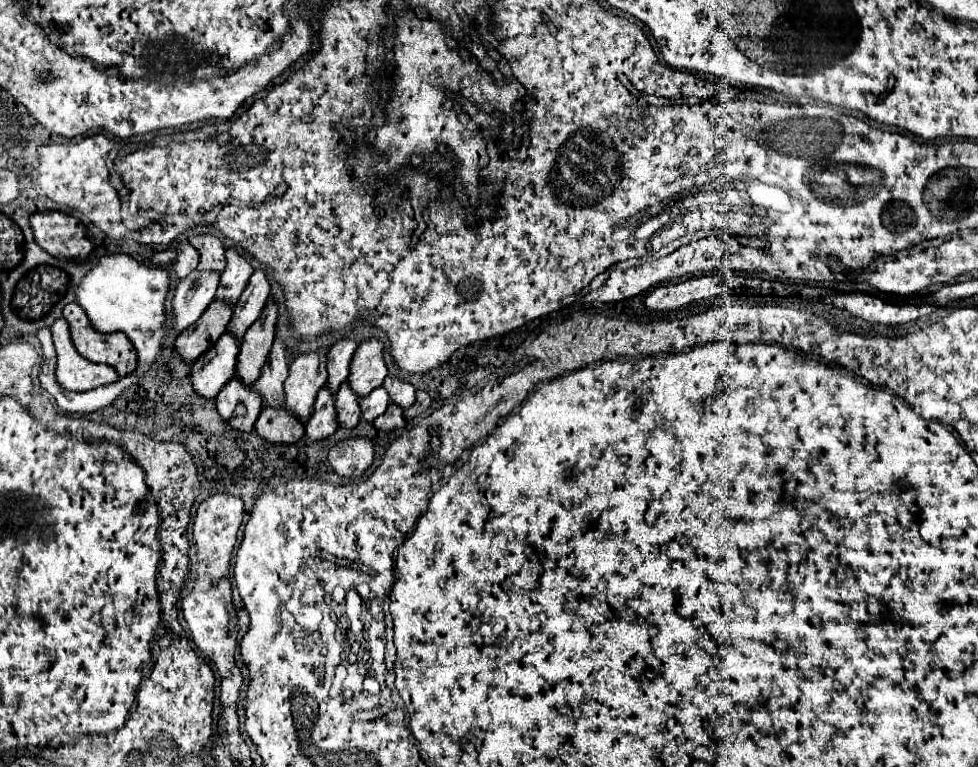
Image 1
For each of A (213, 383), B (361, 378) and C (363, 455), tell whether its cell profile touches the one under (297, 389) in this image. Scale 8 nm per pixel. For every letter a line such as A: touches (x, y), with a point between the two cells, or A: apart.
A: apart
B: apart
C: apart

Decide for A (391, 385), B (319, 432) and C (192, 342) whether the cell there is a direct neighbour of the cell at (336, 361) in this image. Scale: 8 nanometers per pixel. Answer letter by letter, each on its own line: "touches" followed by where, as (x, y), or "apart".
A: apart
B: touches (329, 391)
C: apart

